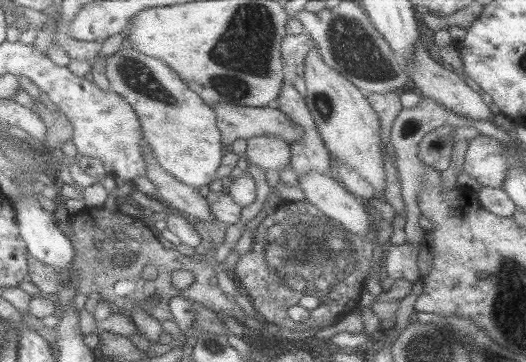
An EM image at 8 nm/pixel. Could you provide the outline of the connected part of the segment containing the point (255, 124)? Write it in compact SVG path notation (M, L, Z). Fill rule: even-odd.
M222 102L214 104L214 110L217 112L219 129L223 135L223 144L229 149L236 140L252 139L256 136L276 136L281 140L288 141L290 144L302 141L305 138L305 128L296 125L288 114L280 108L270 107L247 107L240 104L230 104Z

